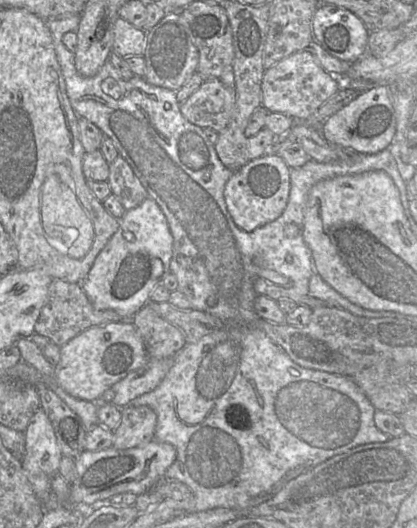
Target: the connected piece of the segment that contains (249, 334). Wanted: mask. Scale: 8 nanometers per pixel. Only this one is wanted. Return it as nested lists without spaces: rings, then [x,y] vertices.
[[[80,16],[45,21],[73,110],[78,117],[95,124],[105,138],[112,141],[120,157],[130,165],[147,191],[148,198],[159,205],[166,217],[173,237],[169,273],[177,279],[177,291],[186,296],[192,309],[209,313],[223,322],[223,326],[212,334],[187,343],[174,357],[161,383],[129,404],[148,406],[155,411],[154,439],[169,443],[176,449],[176,459],[164,478],[181,482],[191,490],[194,500],[190,512],[214,508],[246,512],[268,500],[284,483],[305,469],[357,446],[389,440],[391,436],[375,425],[376,409],[351,378],[298,365],[258,326],[257,322],[262,319],[258,317],[254,304],[259,295],[254,290],[256,277],[249,271],[249,264],[257,261],[259,265],[290,278],[292,287],[299,293],[309,294],[309,281],[316,273],[311,250],[303,238],[304,211],[310,189],[317,182],[333,176],[374,170],[384,171],[393,179],[387,168],[394,166],[400,172],[390,150],[357,154],[356,160],[347,162],[309,160],[300,167],[291,168],[289,199],[281,216],[254,231],[244,231],[234,223],[224,198],[225,185],[233,171],[220,161],[214,142],[204,129],[182,115],[176,92],[152,85],[138,76],[125,80],[110,62],[106,62],[94,76],[81,76],[75,68],[74,53],[62,42],[65,33],[76,32]]]

